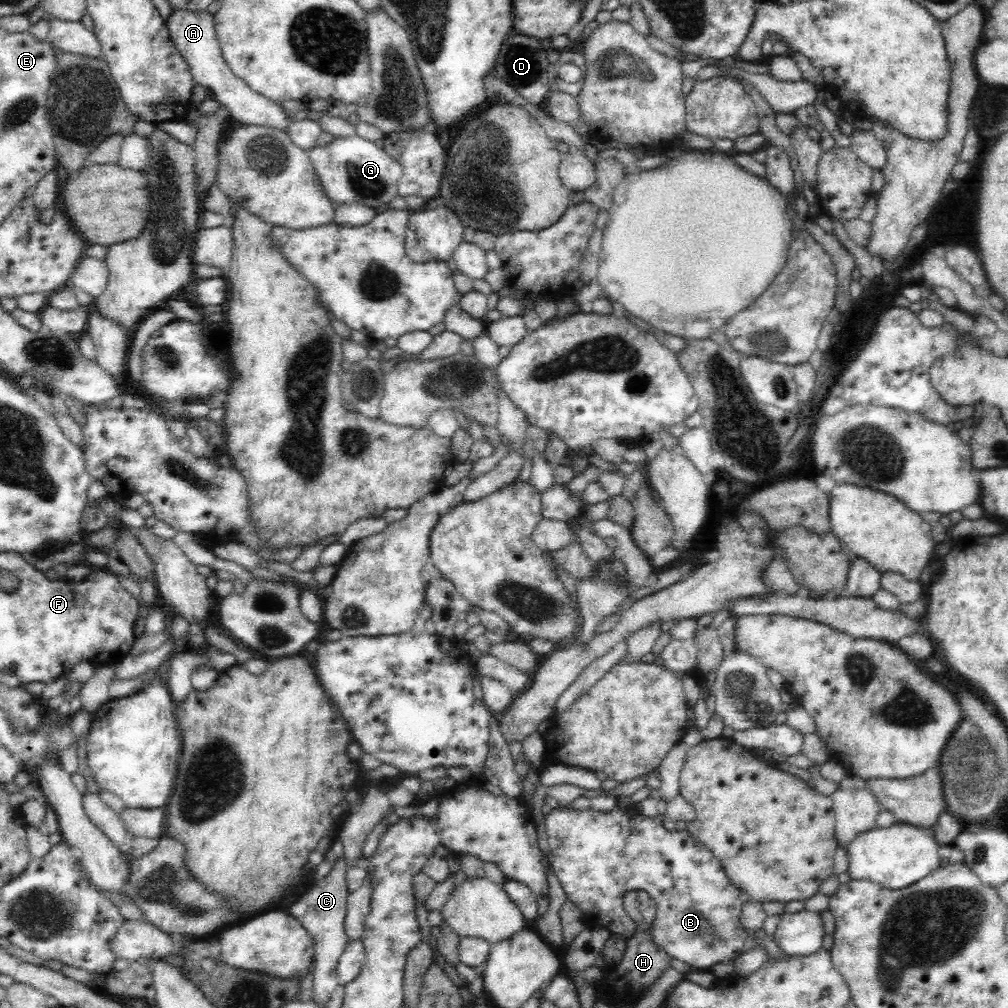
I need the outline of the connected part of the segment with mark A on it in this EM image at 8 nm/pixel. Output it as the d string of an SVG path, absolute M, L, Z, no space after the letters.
M174 9L167 18L168 33L171 42L176 46L184 61L188 64L196 85L206 87L209 95L218 103L224 105L230 113L230 119L244 126L264 126L275 130L287 132L294 124L294 117L288 115L282 106L258 92L251 90L240 78L237 78L224 61L214 30L214 21L208 11L196 13Z

